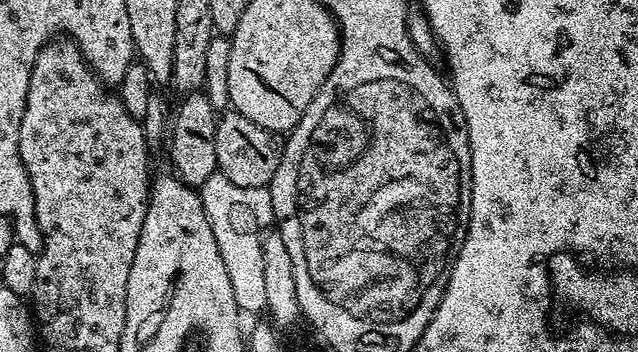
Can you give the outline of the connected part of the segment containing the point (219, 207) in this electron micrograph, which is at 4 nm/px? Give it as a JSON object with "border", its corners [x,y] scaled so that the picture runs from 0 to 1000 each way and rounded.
{"border":[[[339,489],[323,509],[320,526],[312,528],[310,545],[323,622],[329,622],[335,679],[342,679],[342,713],[348,713],[348,747],[354,747],[354,781],[361,781],[361,815],[367,815],[367,849],[378,892],[412,892],[417,881],[417,756],[411,747],[411,679],[429,628],[425,534],[373,531],[373,520],[361,520],[354,497]]]}

